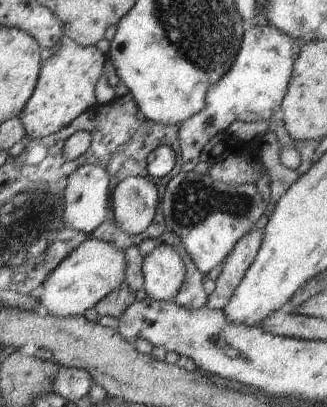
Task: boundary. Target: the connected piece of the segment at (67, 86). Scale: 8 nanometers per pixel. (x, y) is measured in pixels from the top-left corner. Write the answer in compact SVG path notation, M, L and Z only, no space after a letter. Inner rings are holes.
M64 36L51 48L51 52L52 55L41 62L34 92L18 116L27 138L56 134L88 108L98 104L95 88L104 73L106 55L95 46L83 47Z

